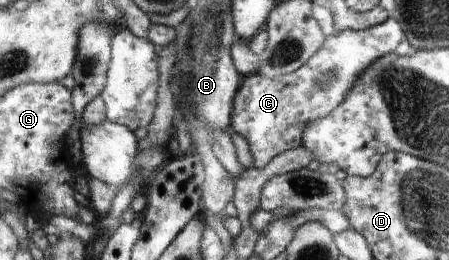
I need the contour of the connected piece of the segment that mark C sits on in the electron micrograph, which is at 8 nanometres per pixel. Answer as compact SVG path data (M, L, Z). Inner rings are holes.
M390 17L384 23L365 30L345 29L342 33L325 36L322 47L302 67L292 73L272 77L272 79L262 77L262 74L258 73L243 77L236 98L233 130L248 141L250 153L252 153L252 166L259 170L264 169L279 153L302 146L306 125L312 121L321 120L337 108L352 91L360 77L364 75L365 70L376 60L394 51L404 35L402 25L394 17Z

